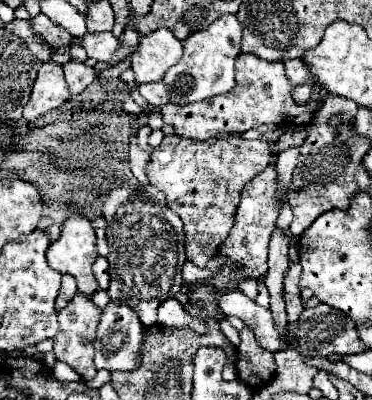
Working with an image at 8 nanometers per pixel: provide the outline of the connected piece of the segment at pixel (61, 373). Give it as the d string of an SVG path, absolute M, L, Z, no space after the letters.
M56 361L56 365L52 367L52 373L54 373L56 379L60 379L60 381L80 381L80 375L78 375L70 365L66 365L66 363L62 363L62 361Z

